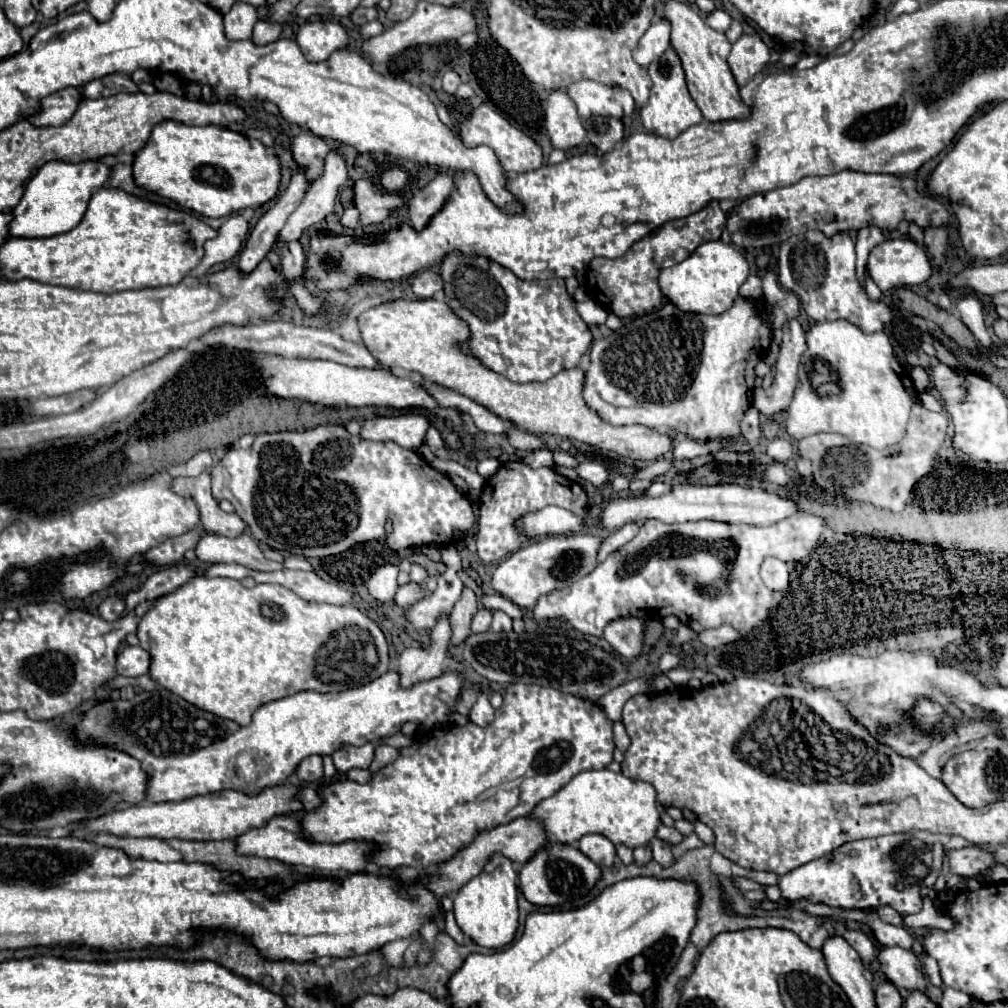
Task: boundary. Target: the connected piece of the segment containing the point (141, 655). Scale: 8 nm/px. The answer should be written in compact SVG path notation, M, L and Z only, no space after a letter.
M125 646L117 656L119 676L141 676L149 672L151 654L141 646Z

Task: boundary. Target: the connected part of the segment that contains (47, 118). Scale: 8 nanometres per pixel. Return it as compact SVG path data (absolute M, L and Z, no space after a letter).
M63 88L41 100L41 110L27 120L35 126L61 126L77 110L83 94L79 88Z

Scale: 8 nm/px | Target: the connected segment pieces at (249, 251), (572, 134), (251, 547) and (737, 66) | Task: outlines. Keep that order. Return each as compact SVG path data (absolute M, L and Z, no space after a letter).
M297 168L297 172L293 174L287 190L259 218L257 226L249 234L247 244L245 244L245 248L241 250L241 254L239 254L237 262L235 262L241 272L255 270L255 266L267 256L267 252L271 250L275 238L279 236L281 228L285 226L285 220L299 206L299 202L303 200L307 190L309 190L309 180L307 180L305 172L301 168Z
M555 90L547 98L545 128L549 132L553 148L569 150L585 140L585 128L577 114L575 102L571 102L563 90Z
M207 534L199 540L195 552L199 560L209 564L241 564L259 572L283 568L283 564L265 558L261 546L255 542L255 538L251 538L251 534L241 534L239 538Z
M743 34L733 44L733 50L729 54L729 66L731 66L731 72L737 80L737 84L739 86L747 84L757 72L761 72L767 66L769 58L771 58L769 48L761 40L761 36Z

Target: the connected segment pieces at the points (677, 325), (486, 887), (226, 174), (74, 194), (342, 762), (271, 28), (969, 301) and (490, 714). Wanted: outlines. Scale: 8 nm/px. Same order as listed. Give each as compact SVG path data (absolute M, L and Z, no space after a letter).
M737 298L735 304L723 312L723 314L715 314L715 316L705 316L705 314L689 314L689 312L681 312L679 308L675 308L673 304L665 304L663 308L645 314L641 318L633 318L629 322L623 324L623 328L619 328L617 332L613 332L607 338L595 340L591 346L591 366L587 370L585 376L585 388L583 388L583 398L587 402L589 408L597 410L601 414L601 418L609 424L643 424L649 426L653 430L661 430L661 432L683 432L693 440L715 440L715 438L741 438L741 430L739 430L739 422L743 418L743 414L749 410L751 400L753 400L753 382L755 382L755 364L759 360L763 360L769 352L769 344L771 344L771 324L767 322L765 316L759 314L761 310L757 308L757 304L753 304L747 298Z
M491 854L479 876L469 880L455 896L455 918L463 934L467 934L475 944L485 948L503 948L515 938L517 932L517 872L511 860L503 854Z
M165 120L153 128L145 148L137 152L133 176L139 186L171 198L197 214L221 218L243 208L259 208L279 192L281 164L253 138L221 126L187 126Z
M101 158L85 160L85 162L63 162L63 160L45 162L31 178L21 202L13 210L15 218L9 226L11 236L45 238L73 230L83 218L91 194L103 188L109 176L111 176L111 168Z
M373 744L341 746L331 754L331 758L339 772L349 772L351 768L369 768L369 764L375 758L375 746Z
M257 22L255 24L255 30L253 30L253 42L255 44L269 44L269 42L275 42L281 32L283 32L283 24L279 22Z
M975 296L959 298L957 300L957 312L959 312L963 324L971 330L971 334L981 342L983 348L993 346L993 340L991 340L991 336L989 336L989 332L985 330L985 324L983 324L981 302Z
M481 692L475 706L469 712L469 722L477 724L477 726L487 726L493 722L493 718L495 718L495 710L489 704L489 696L485 692Z

